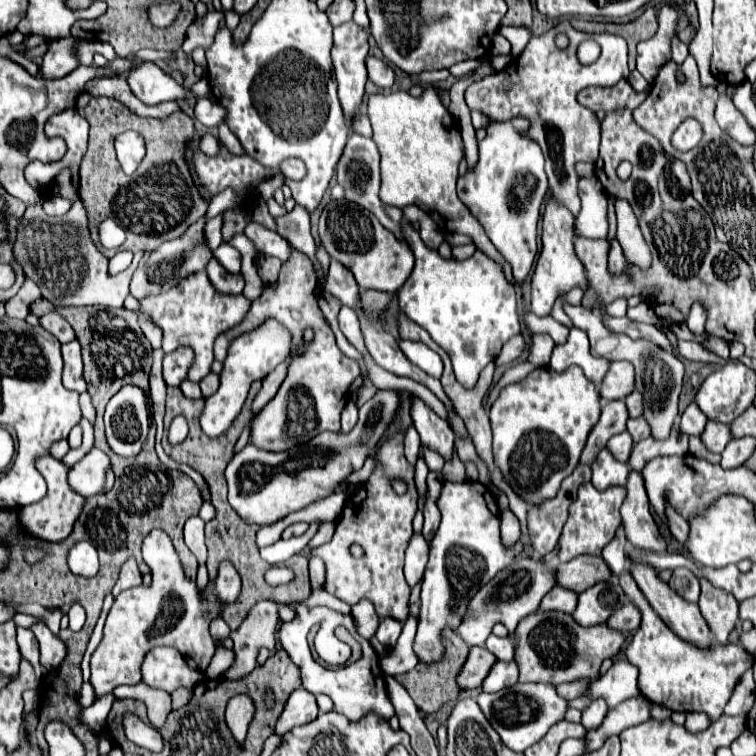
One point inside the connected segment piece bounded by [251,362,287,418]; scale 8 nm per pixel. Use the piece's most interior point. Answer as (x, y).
(271, 384)

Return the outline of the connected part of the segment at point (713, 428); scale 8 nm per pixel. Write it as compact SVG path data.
M709 420L707 426L705 426L705 432L701 434L701 440L705 442L705 446L711 452L719 452L719 454L725 450L725 446L729 444L731 438L733 438L731 426L715 422L715 420Z

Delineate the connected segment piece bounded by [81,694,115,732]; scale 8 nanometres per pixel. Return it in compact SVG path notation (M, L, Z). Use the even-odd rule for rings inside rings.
M105 694L105 696L97 698L93 706L83 708L81 720L83 720L87 726L91 726L93 732L101 732L101 730L105 728L105 722L107 722L107 716L109 716L109 712L111 712L113 702L115 702L115 696L113 696L113 694Z

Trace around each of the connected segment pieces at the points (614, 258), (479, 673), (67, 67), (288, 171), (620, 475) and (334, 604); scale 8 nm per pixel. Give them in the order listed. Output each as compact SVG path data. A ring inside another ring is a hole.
M617 239L611 242L611 250L609 250L609 274L621 274L621 270L623 270L623 274L627 272L627 260L625 260L625 256L623 256L623 252L621 252L621 246L618 243Z
M473 646L461 674L457 676L461 688L465 688L465 690L479 688L483 684L483 680L487 678L489 670L493 668L493 662L497 662L497 658L487 648Z
M71 36L47 42L47 52L41 62L41 76L43 78L63 78L73 68L77 68L79 66L77 46L79 42Z
M289 158L281 164L281 170L285 174L285 178L291 178L291 180L301 180L305 176L305 164L297 158Z
M607 448L599 452L597 460L591 464L591 470L593 470L591 482L597 490L605 490L613 484L625 484L629 474L627 466L623 462L617 462L617 458L613 458L613 454Z
M317 588L317 590L313 590L311 592L311 596L307 598L307 604L305 606L311 606L311 608L315 608L315 606L327 606L327 608L335 608L335 610L339 610L339 612L351 612L351 606L347 606L343 600L339 600L337 596L333 596L333 594L329 594L327 590L323 590L323 588Z

